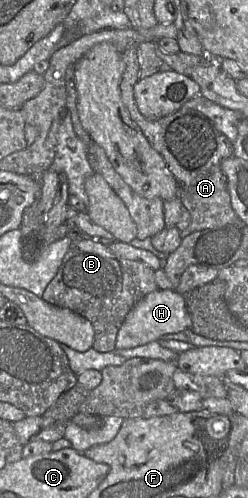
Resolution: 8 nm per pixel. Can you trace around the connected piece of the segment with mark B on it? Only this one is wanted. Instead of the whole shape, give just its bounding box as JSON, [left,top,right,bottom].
[42,240,157,353]

